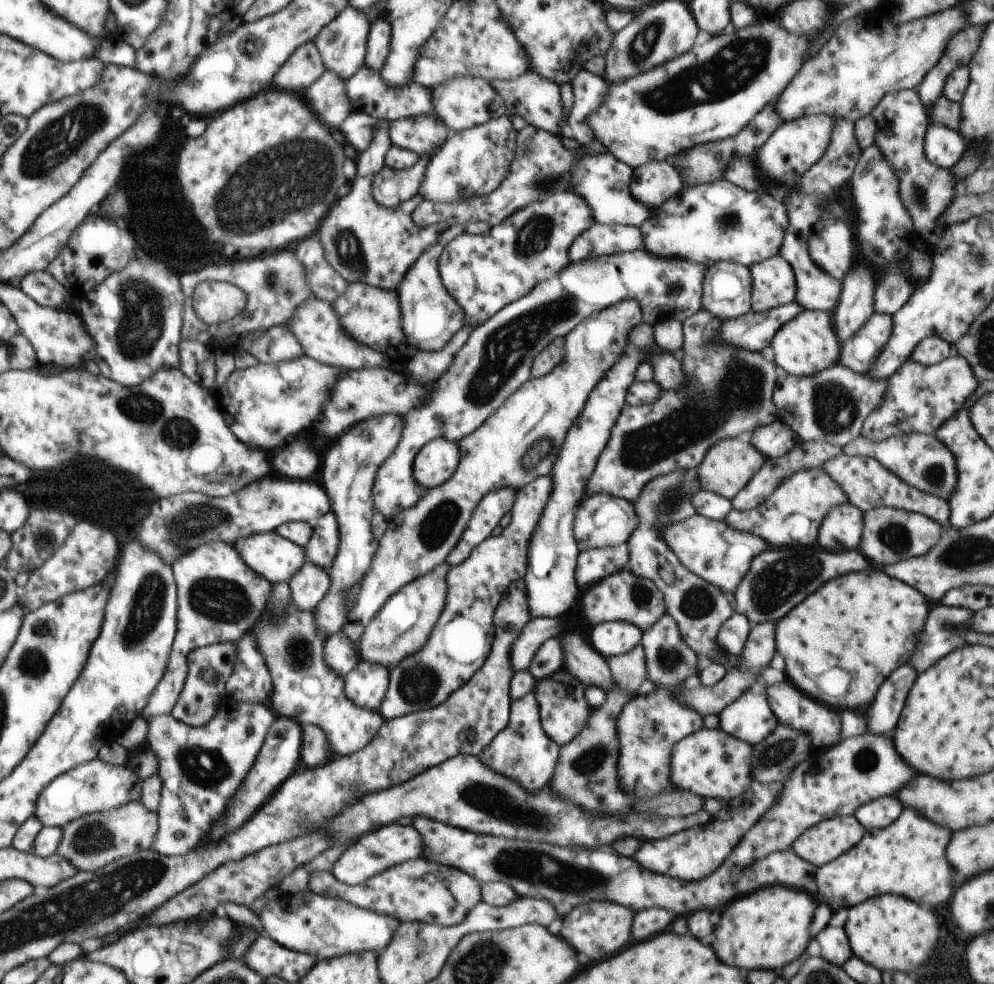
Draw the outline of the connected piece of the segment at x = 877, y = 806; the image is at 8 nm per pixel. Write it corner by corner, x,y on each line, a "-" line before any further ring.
882,796
856,809
853,814
866,830
890,826
902,814
902,805
896,796

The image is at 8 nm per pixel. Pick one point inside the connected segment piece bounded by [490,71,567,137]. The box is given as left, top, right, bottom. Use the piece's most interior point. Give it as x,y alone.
536,99

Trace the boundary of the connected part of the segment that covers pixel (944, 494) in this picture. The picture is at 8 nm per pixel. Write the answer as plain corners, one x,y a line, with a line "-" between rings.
906,434
906,436
886,438
882,442
874,442
860,435
843,446
842,453
877,460
886,470
896,474
902,482
917,488
920,492
942,498
946,502
950,502
950,496
958,486
958,462
954,454
932,434

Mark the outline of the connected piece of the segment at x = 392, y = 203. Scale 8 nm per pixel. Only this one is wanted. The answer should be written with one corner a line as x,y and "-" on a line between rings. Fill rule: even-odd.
421,156
412,168
394,170
384,166
372,182
372,196
380,206
396,208
416,196
424,178
429,156

